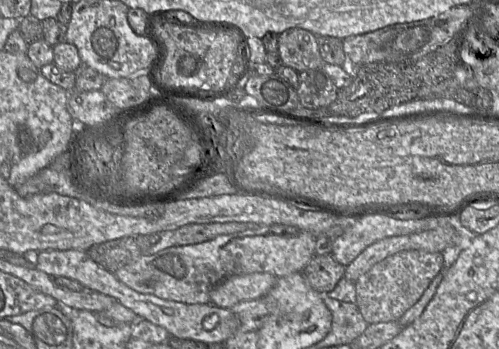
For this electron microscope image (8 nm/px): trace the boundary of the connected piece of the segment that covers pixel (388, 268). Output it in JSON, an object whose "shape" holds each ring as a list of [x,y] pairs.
{"shape":[[[407,250],[373,265],[355,282],[356,305],[368,324],[397,321],[422,296],[434,277],[445,269],[442,252]]]}

